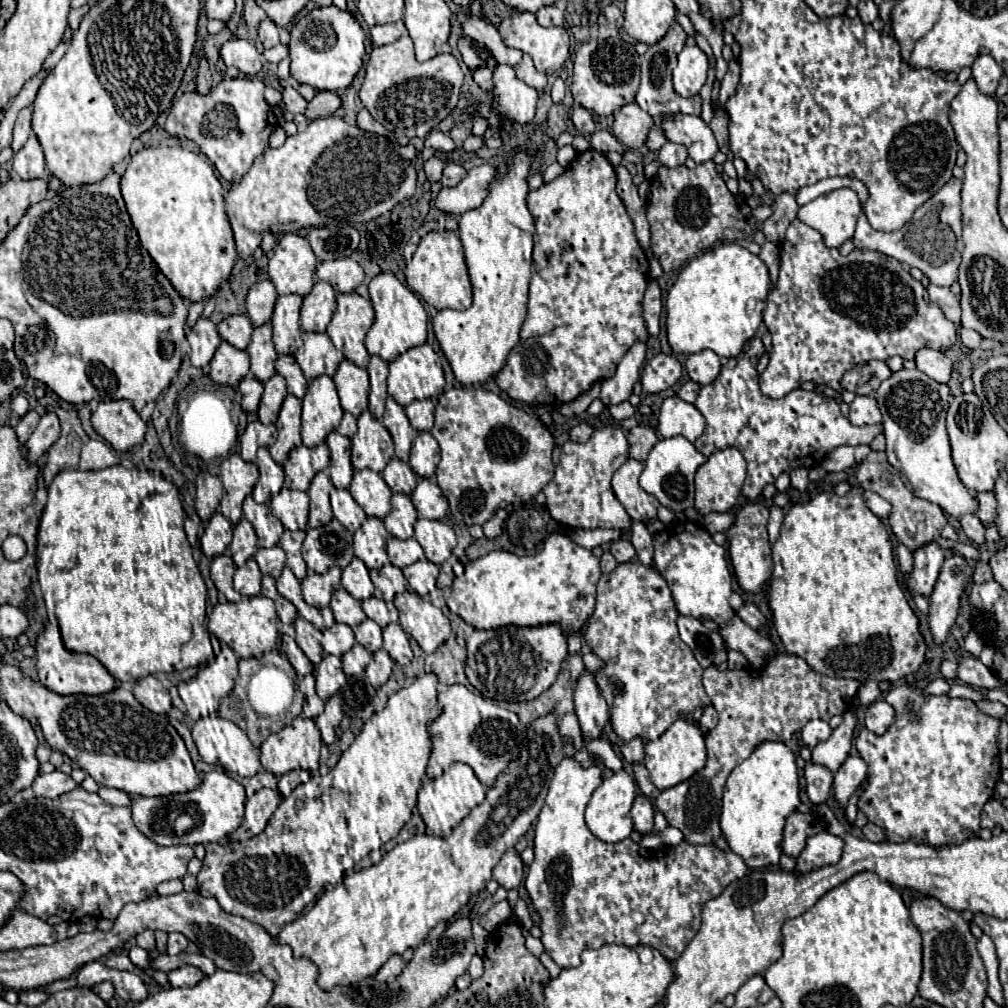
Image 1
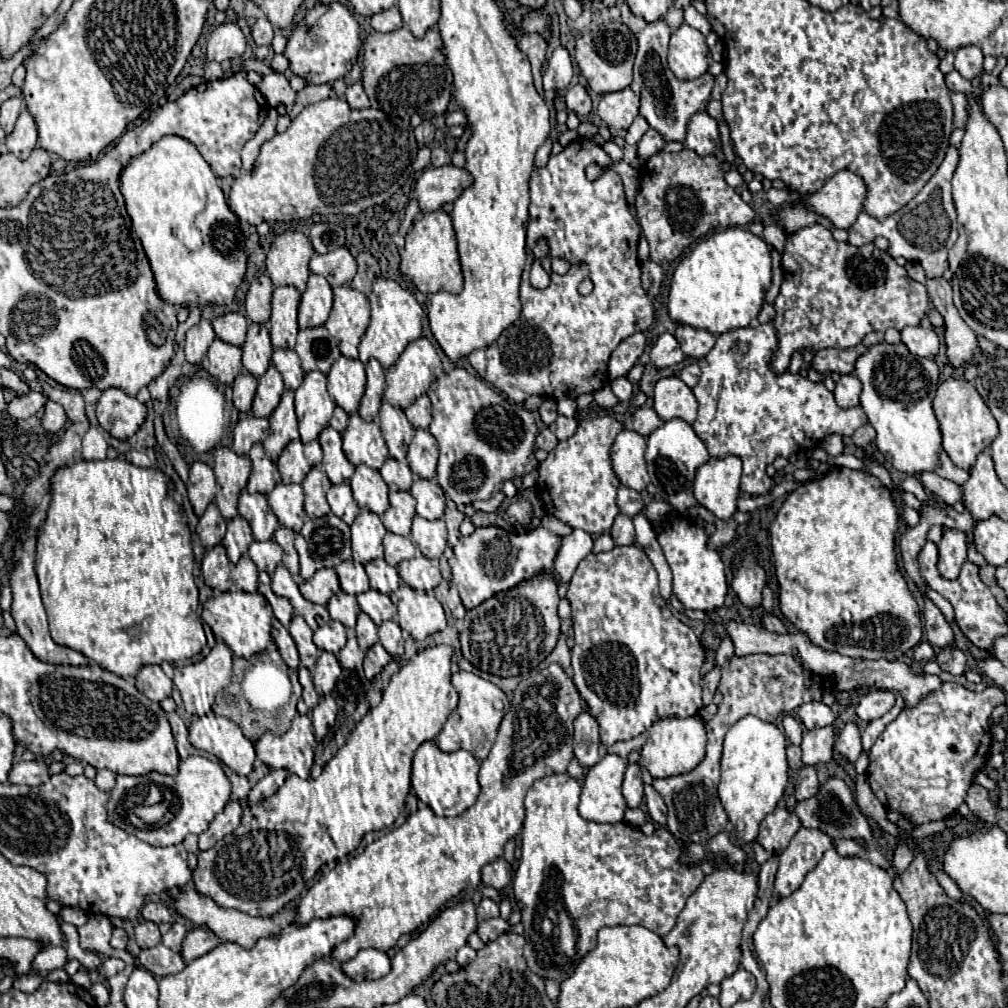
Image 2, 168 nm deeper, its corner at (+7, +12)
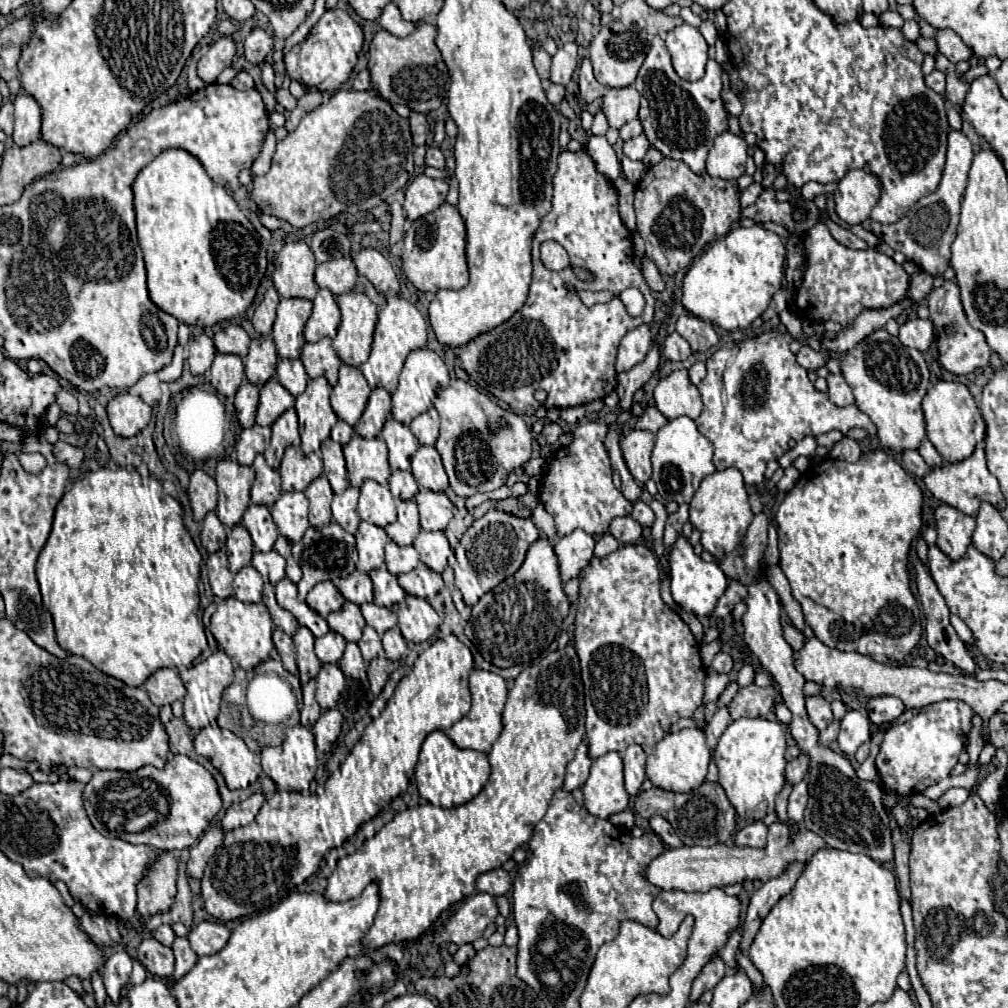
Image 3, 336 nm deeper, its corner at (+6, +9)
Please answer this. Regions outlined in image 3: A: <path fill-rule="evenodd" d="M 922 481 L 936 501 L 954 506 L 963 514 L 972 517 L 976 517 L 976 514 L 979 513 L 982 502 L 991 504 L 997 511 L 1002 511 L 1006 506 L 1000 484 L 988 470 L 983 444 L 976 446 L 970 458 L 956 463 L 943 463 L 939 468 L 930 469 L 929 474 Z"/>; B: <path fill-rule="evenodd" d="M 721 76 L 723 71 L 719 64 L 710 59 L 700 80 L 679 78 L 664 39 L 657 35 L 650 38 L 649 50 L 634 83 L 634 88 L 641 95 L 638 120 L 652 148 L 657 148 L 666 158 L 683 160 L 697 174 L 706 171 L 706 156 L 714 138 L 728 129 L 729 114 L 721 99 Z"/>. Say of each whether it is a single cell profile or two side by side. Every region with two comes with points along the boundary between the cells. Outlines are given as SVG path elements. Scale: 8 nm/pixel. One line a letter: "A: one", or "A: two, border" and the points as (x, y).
A: one
B: one

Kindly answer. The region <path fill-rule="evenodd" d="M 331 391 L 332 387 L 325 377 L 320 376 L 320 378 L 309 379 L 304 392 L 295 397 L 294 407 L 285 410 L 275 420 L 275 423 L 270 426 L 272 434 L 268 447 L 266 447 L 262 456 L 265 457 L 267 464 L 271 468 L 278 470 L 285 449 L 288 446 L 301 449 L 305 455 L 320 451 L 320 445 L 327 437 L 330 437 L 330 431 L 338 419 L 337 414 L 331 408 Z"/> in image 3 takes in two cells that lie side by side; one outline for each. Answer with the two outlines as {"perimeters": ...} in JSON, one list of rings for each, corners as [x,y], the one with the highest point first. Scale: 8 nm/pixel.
{"perimeters":[[[[323,376],[309,379],[301,394],[295,397],[294,410],[298,416],[300,449],[303,454],[320,451],[320,445],[337,422],[338,416],[330,403],[332,387]]],[[[294,407],[285,410],[275,423],[270,426],[272,434],[263,457],[267,464],[278,470],[280,462],[288,446],[300,449],[301,439],[298,431],[298,416]]]]}

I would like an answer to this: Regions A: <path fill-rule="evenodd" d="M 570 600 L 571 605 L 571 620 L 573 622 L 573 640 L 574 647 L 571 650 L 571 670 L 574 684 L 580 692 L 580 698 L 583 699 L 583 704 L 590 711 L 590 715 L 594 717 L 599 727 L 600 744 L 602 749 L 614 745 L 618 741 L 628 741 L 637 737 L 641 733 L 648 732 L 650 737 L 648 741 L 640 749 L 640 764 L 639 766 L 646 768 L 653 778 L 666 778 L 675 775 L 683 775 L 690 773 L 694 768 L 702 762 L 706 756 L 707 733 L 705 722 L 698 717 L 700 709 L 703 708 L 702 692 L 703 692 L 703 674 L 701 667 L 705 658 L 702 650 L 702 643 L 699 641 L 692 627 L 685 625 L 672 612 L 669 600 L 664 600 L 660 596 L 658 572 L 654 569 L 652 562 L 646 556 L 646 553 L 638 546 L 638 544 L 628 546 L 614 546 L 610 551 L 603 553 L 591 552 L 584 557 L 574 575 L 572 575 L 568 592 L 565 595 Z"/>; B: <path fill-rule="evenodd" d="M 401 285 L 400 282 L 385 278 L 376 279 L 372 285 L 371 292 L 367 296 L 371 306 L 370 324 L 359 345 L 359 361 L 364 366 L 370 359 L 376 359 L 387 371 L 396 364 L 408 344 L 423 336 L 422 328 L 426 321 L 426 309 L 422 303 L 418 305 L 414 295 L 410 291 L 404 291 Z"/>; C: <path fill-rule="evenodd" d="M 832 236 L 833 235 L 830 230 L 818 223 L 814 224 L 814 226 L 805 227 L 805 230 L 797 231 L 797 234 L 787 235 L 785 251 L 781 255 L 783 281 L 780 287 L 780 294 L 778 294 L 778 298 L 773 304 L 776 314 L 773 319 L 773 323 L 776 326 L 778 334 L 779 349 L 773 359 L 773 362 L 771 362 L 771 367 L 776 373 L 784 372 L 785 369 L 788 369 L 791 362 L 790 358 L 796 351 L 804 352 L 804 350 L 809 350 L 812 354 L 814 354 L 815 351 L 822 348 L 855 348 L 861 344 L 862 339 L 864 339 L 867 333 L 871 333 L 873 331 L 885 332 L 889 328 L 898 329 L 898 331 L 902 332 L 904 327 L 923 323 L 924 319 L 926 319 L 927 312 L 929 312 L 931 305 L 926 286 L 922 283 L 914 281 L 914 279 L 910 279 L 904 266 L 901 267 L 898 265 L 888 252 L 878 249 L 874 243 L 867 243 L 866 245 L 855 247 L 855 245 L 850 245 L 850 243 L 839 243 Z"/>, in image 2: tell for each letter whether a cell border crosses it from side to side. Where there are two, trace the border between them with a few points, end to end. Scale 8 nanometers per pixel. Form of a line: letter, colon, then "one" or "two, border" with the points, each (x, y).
A: two, border (697, 716), (670, 716), (662, 718), (654, 722), (646, 731)
B: one
C: one

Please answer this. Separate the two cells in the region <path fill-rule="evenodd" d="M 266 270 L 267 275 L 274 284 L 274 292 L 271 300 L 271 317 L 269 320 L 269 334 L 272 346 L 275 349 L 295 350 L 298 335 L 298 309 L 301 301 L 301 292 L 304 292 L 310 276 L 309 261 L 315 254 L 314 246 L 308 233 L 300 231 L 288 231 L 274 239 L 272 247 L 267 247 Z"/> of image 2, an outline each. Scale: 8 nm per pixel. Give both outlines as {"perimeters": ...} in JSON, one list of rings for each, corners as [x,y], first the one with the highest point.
{"perimeters":[[[[288,231],[267,247],[266,270],[275,287],[291,286],[304,292],[310,276],[309,261],[315,254],[308,233]]],[[[275,287],[268,324],[273,348],[295,350],[301,297],[301,291],[298,291],[296,287]]]]}

